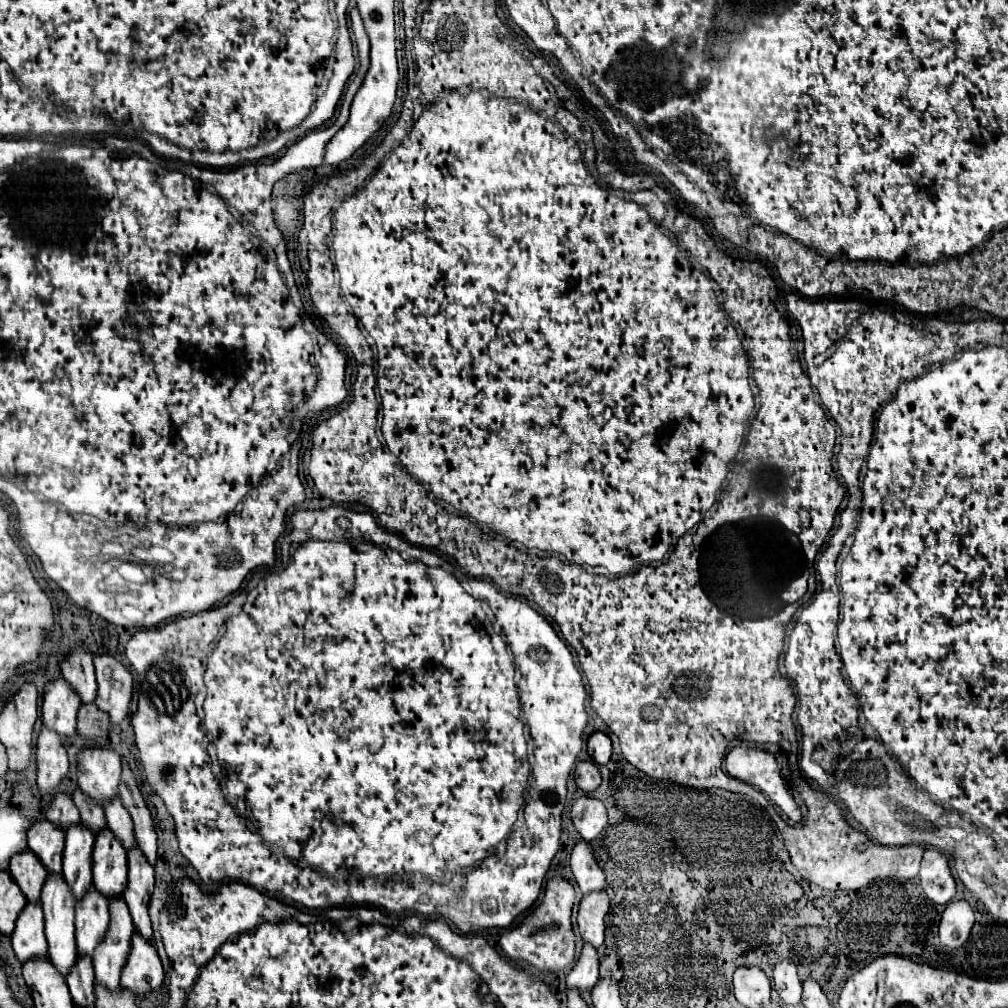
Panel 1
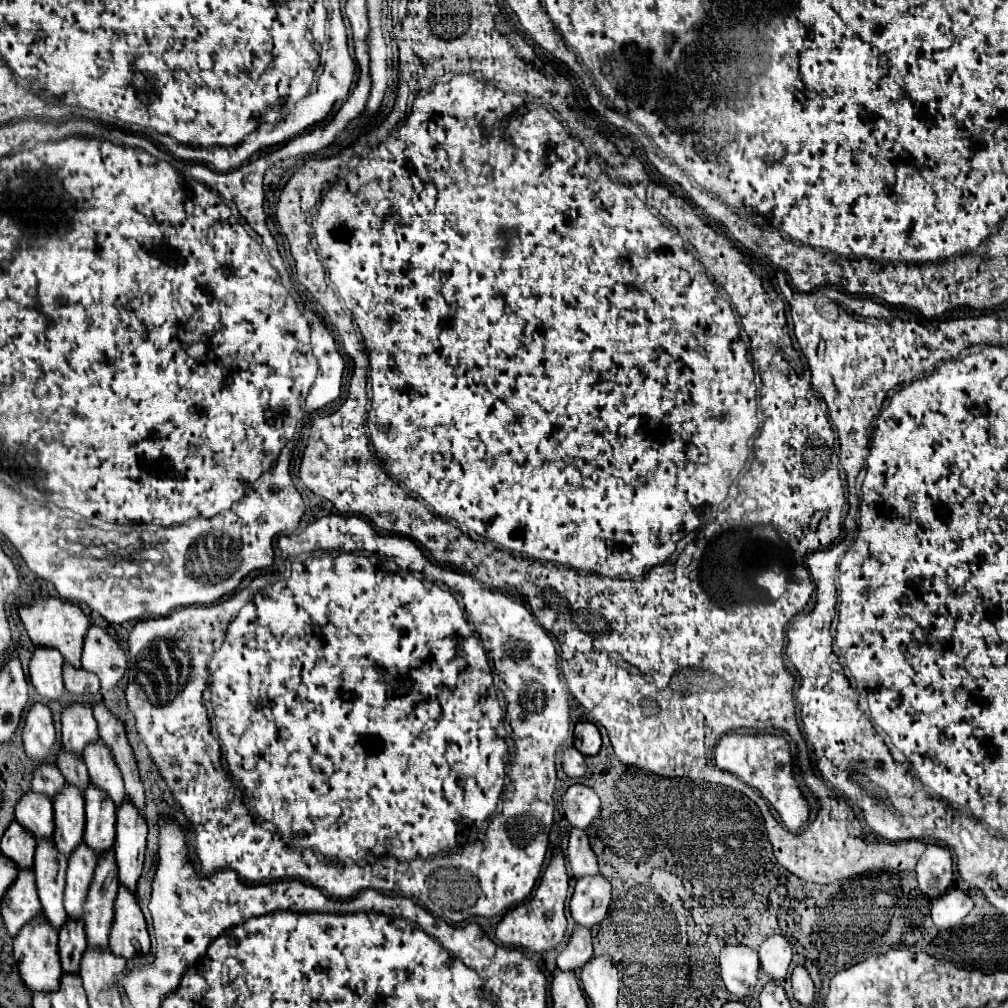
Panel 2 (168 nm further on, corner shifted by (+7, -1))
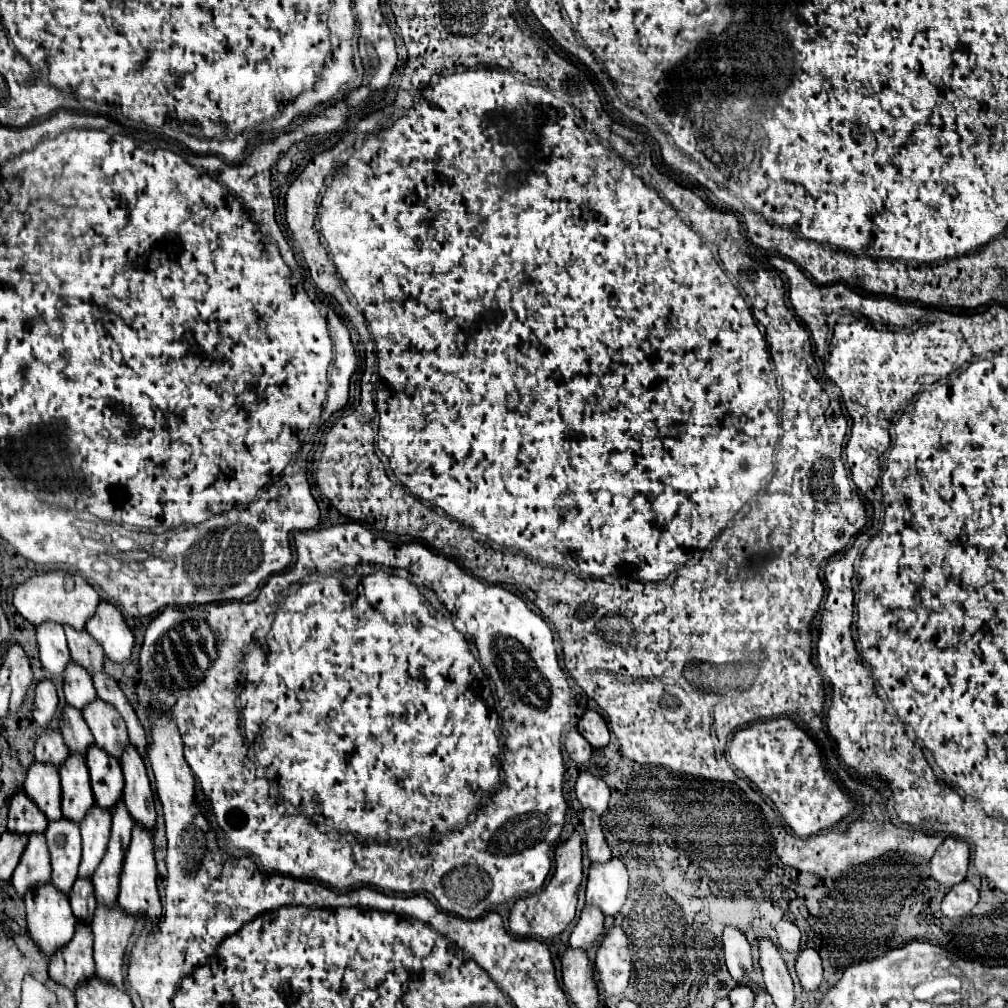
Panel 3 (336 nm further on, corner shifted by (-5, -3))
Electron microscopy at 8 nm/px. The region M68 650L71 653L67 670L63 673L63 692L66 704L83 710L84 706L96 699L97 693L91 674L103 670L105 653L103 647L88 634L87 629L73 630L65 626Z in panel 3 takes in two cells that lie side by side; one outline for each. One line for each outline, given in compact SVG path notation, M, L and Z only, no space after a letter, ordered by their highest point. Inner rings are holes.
M71 626L64 628L71 660L84 667L88 674L101 672L106 656L97 639L89 635L86 628L83 630L73 630Z
M69 661L67 670L63 673L63 692L66 704L83 710L84 706L96 699L97 693L91 674L78 663Z

